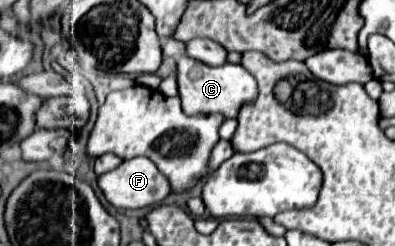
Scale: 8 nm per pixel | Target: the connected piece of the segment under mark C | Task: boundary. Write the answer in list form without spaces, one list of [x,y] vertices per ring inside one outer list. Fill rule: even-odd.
[[[181,57],[177,61],[177,69],[179,69],[179,77],[177,77],[179,97],[183,101],[183,111],[187,115],[223,113],[227,117],[237,117],[239,107],[243,107],[243,103],[255,101],[255,95],[259,93],[255,77],[249,71],[245,71],[243,65],[225,63],[219,67],[211,67],[211,65],[197,61],[197,59]]]

